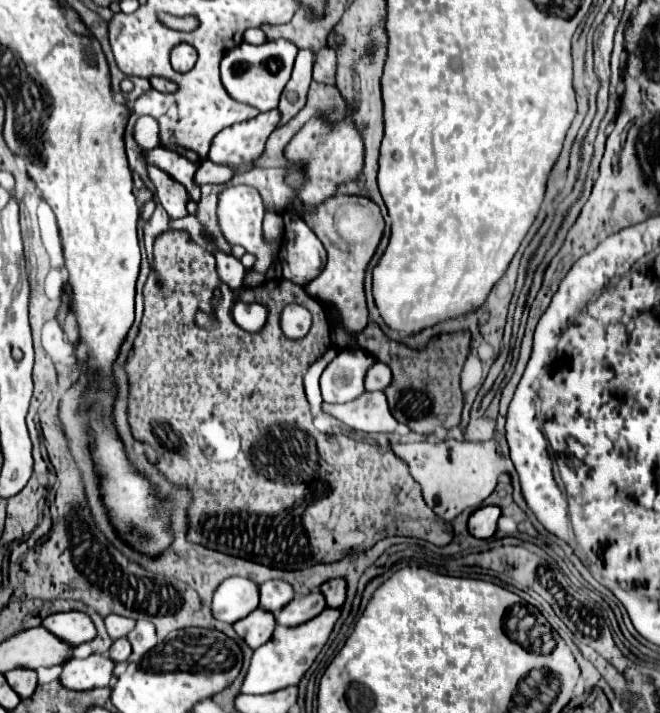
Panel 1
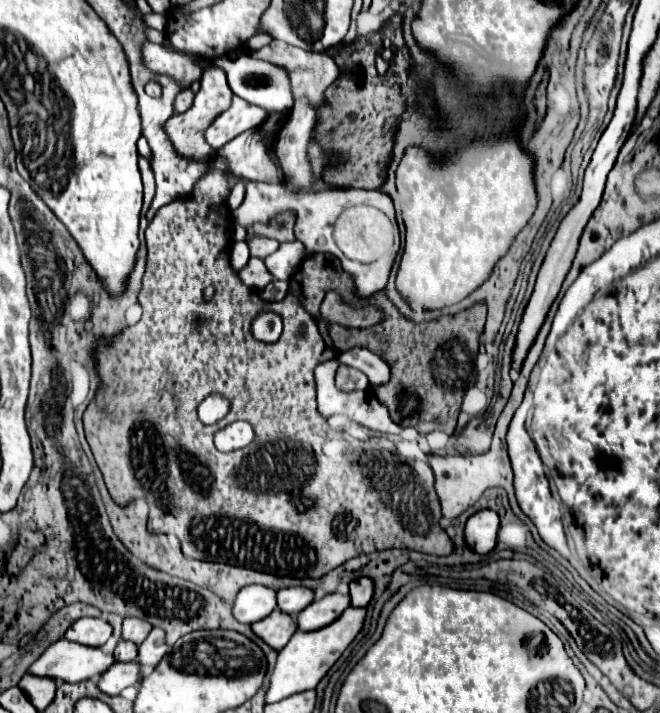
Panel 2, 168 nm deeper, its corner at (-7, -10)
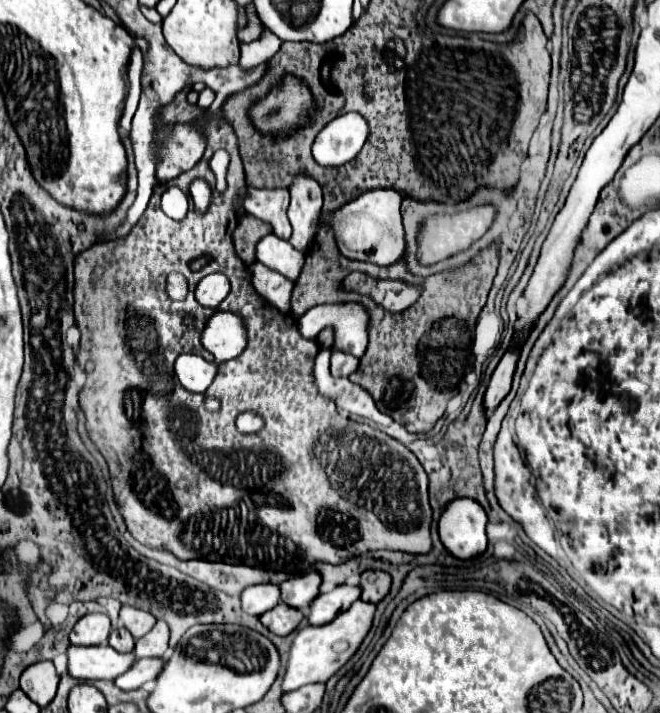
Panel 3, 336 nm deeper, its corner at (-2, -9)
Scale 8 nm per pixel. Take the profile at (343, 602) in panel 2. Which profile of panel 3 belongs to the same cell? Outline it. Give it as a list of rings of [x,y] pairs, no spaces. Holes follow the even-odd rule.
[[[339,585],[329,593],[317,595],[309,609],[309,625],[325,625],[331,623],[339,613],[343,613],[347,607],[351,607],[353,601],[357,601],[361,595],[359,587]]]

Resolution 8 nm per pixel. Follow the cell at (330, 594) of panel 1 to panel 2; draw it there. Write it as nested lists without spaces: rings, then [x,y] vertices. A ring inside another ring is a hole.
[[[362,576],[350,584],[352,606],[368,606],[372,596],[374,596],[374,580]]]

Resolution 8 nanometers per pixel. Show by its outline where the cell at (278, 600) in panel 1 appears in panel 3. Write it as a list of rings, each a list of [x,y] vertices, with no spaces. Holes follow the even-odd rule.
[[[315,571],[303,575],[303,577],[295,577],[295,579],[283,581],[279,585],[281,587],[281,601],[285,605],[289,605],[289,607],[305,609],[317,597],[319,583],[321,583],[321,577]]]

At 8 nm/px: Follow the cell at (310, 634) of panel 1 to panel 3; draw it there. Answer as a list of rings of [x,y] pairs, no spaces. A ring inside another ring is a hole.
[[[355,601],[347,611],[337,615],[335,621],[327,625],[319,625],[319,627],[307,625],[301,631],[297,631],[289,649],[289,661],[287,661],[283,683],[281,683],[283,693],[295,691],[309,683],[325,683],[337,669],[341,669],[345,661],[359,649],[363,637],[371,629],[373,613],[375,613],[373,603]]]

